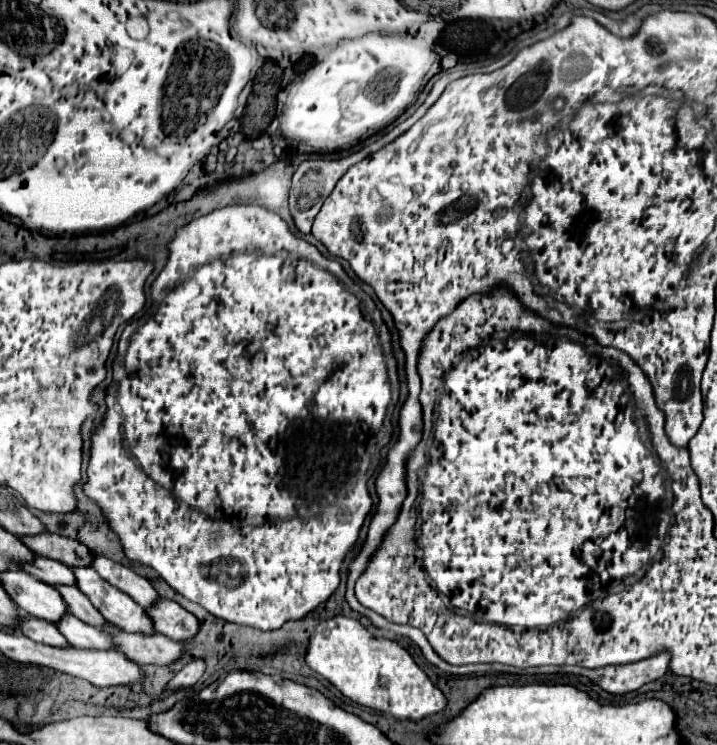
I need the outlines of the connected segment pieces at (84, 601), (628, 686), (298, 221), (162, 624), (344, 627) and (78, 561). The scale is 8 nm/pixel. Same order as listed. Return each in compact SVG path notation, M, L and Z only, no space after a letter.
M55 586L57 592L61 594L65 606L67 606L67 612L77 616L81 622L85 624L91 624L95 628L99 628L105 620L103 616L99 614L99 610L95 610L89 602L89 598L85 598L85 594L81 594L75 586Z
M661 652L653 658L635 662L635 664L623 664L623 666L605 666L597 670L585 670L577 668L577 676L585 676L589 680L597 680L597 684L615 696L625 696L629 692L639 690L643 684L653 682L661 678L669 668L669 654Z
M373 142L373 144L365 146L365 148L361 148L359 152L349 154L349 156L345 156L345 158L341 158L341 160L321 160L321 158L317 158L317 160L305 160L305 162L297 168L297 172L295 172L295 176L293 176L291 194L289 194L289 210L291 210L293 222L295 222L295 226L297 226L299 232L303 232L303 234L309 234L309 232L311 232L311 224L313 224L317 212L321 210L323 200L333 192L335 184L343 178L343 174L345 174L353 164L357 164L357 162L361 162L363 158L371 156L373 152L377 152L381 146L383 146L381 142Z
M159 598L153 606L145 608L145 612L153 620L155 632L169 636L171 640L193 638L199 630L199 620L173 600Z
M335 616L319 622L315 632L309 636L305 662L349 700L393 714L399 720L421 720L429 714L441 712L447 704L441 690L433 686L401 644L369 632L355 618Z
M45 532L45 534L21 538L21 542L25 542L25 546L29 546L29 550L33 550L33 554L63 562L67 566L89 566L89 562L93 560L93 556L85 544L71 540L67 536L61 536L61 534Z

